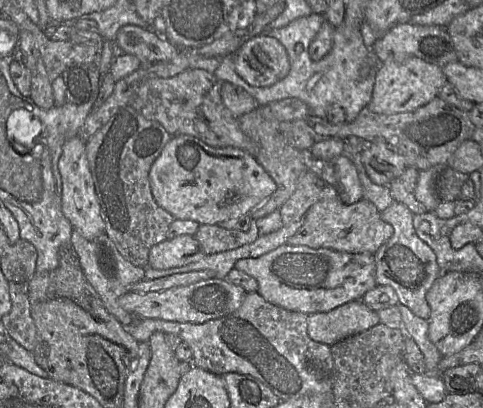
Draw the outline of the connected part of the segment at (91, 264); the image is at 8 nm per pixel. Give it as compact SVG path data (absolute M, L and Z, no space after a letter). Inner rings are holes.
M73 229L70 247L77 257L86 280L97 292L108 312L117 318L123 326L132 324L134 317L120 307L119 298L126 292L131 291L132 285L145 279L145 267L134 266L123 258L105 233L95 239L88 240Z

